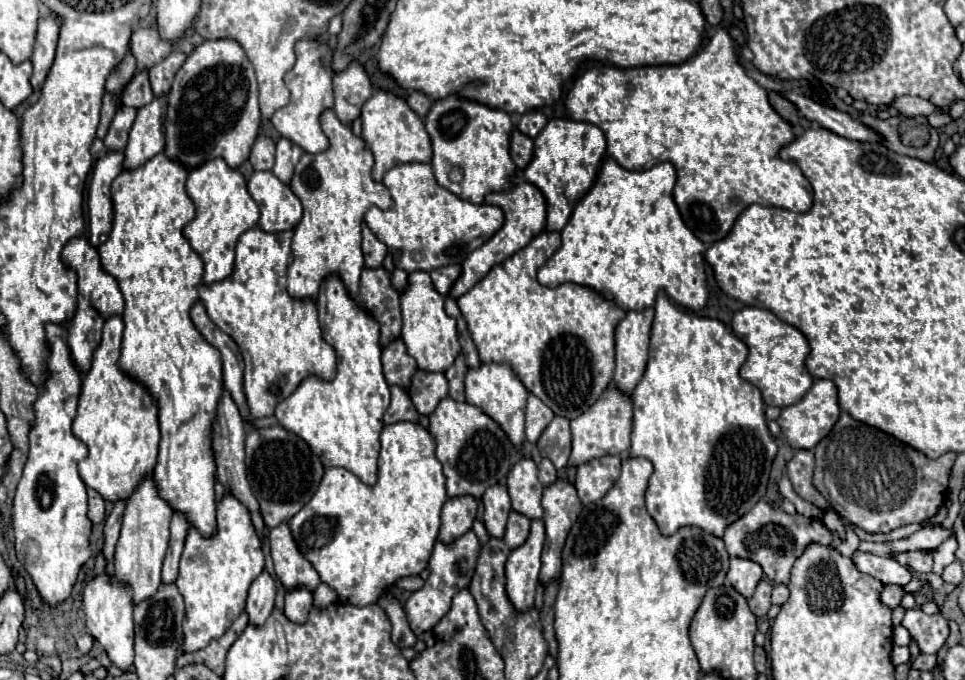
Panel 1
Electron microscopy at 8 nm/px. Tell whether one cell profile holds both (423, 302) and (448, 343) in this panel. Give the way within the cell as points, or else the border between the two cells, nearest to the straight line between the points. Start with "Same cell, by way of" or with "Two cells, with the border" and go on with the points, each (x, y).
Same cell, by way of (442, 317)

